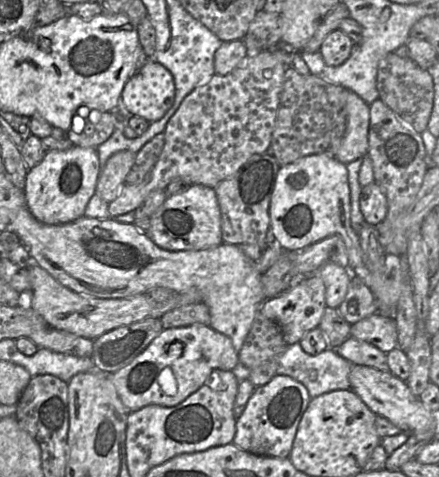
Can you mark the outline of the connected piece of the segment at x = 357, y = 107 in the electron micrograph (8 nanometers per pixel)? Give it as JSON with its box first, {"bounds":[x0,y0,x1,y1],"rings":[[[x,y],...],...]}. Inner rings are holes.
{"bounds":[335,91,370,165],"rings":[[[353,91],[348,93],[346,109],[347,127],[335,155],[345,165],[367,155],[370,123],[369,105]]]}

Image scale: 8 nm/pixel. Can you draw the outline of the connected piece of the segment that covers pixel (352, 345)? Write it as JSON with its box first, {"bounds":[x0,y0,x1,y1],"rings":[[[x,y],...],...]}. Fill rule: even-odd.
{"bounds":[333,337,389,372],"rings":[[[349,337],[339,347],[333,349],[352,364],[369,366],[383,372],[389,372],[387,354],[370,343]]]}

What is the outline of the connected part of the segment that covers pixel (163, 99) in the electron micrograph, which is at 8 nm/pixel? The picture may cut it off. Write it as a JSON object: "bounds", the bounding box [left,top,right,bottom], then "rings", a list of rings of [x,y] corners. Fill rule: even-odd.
{"bounds":[120,59,174,122],"rings":[[[147,59],[125,83],[120,103],[129,115],[154,122],[171,108],[174,98],[172,73],[154,59]]]}

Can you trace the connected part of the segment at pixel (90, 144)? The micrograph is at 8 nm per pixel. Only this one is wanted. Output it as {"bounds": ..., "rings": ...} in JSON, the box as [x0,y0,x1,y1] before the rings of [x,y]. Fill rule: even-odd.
{"bounds":[66,109,119,148],"rings":[[[92,109],[87,118],[84,119],[83,129],[81,131],[73,131],[70,128],[66,132],[66,138],[77,147],[97,148],[109,139],[118,120],[119,117],[116,113],[102,113]]]}

